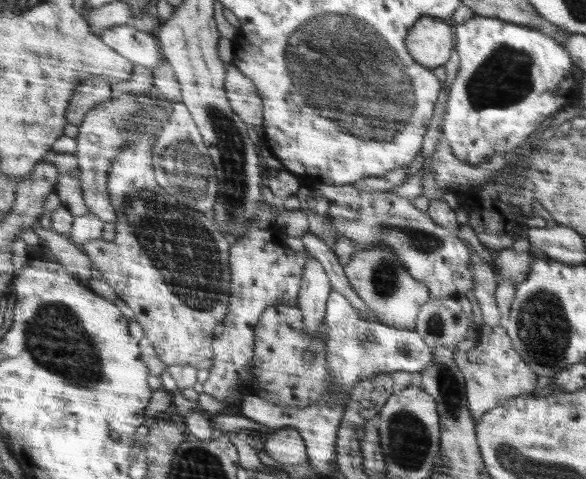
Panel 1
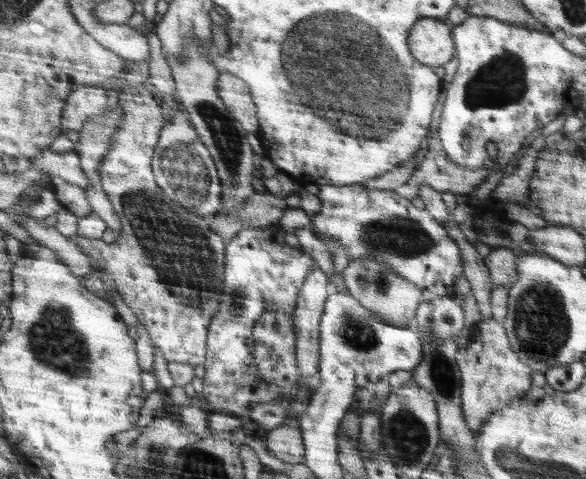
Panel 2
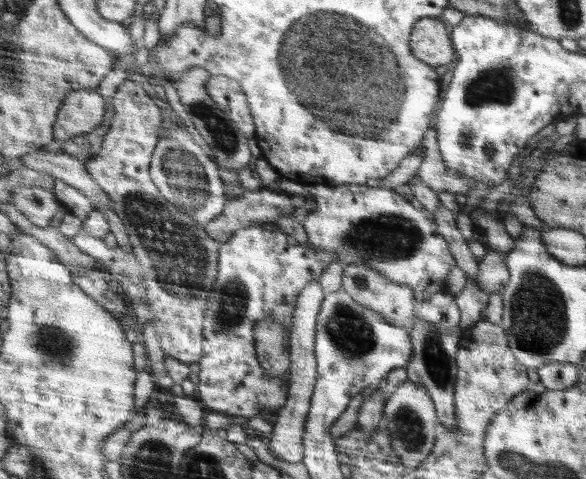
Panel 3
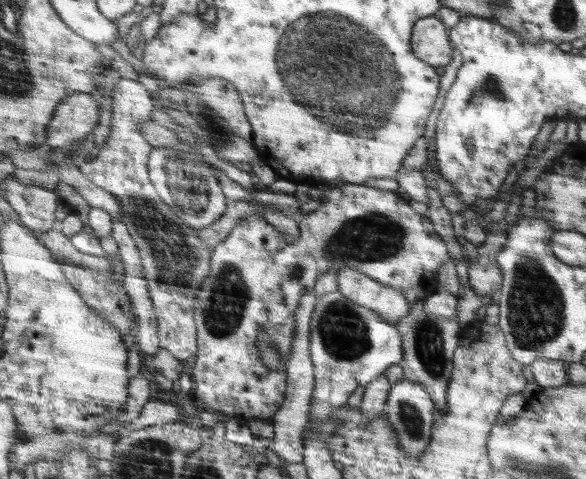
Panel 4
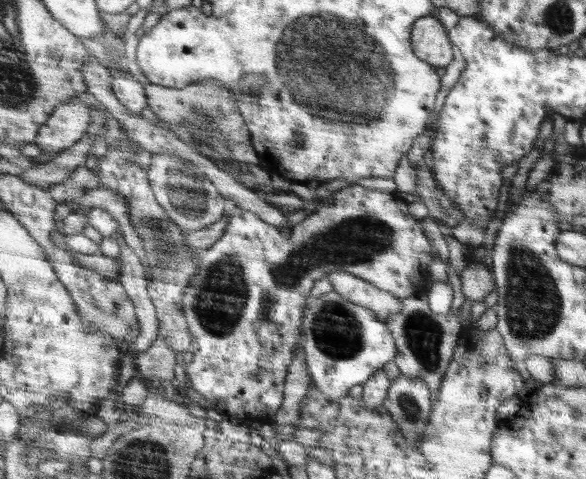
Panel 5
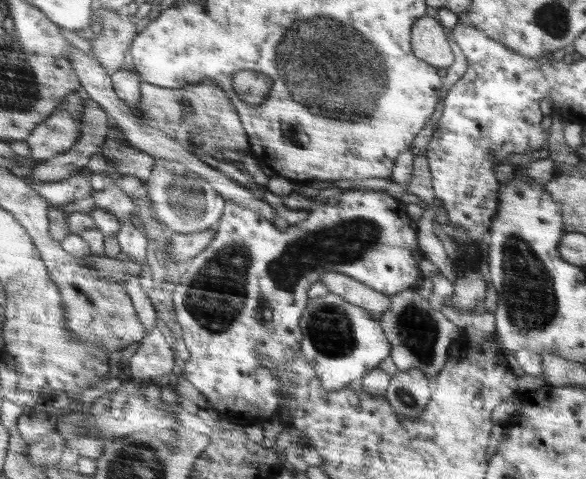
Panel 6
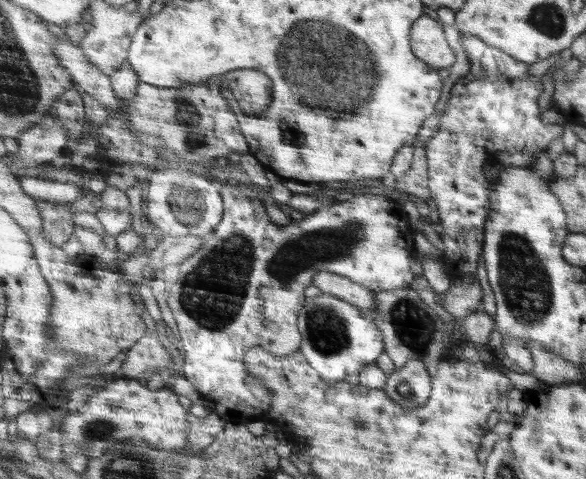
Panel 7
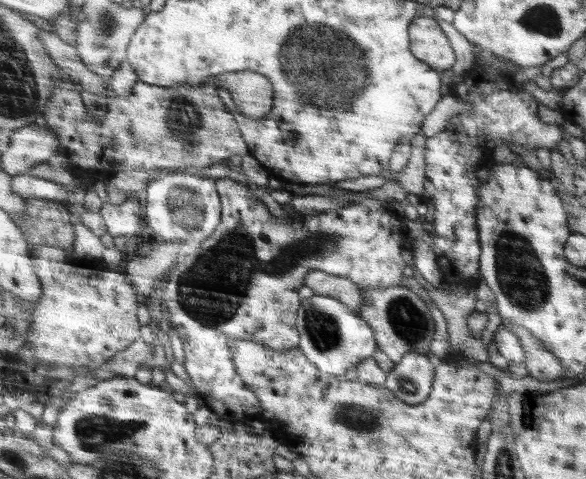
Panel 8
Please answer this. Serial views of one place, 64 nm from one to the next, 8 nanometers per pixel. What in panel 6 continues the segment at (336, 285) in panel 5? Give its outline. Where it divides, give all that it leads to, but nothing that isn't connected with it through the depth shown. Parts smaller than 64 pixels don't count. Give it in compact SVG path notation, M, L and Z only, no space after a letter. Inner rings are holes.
M326 272L323 274L322 283L328 287L328 292L343 296L344 300L359 305L366 309L374 317L383 315L391 308L391 297L387 293L377 291L371 285L341 272Z

